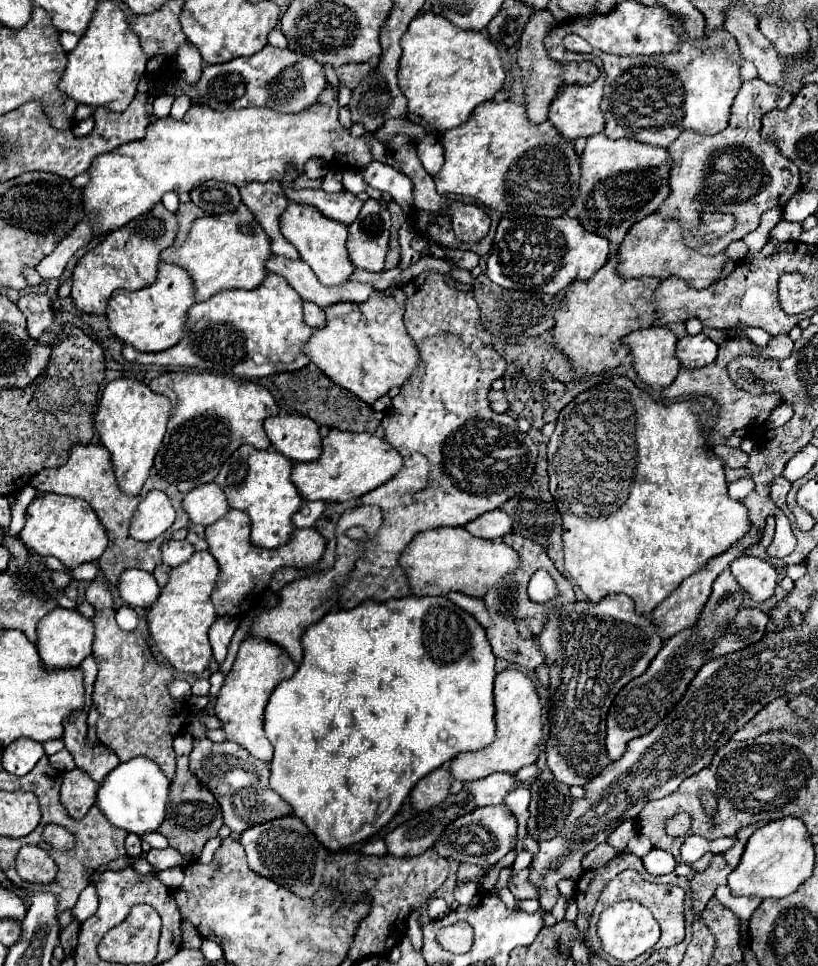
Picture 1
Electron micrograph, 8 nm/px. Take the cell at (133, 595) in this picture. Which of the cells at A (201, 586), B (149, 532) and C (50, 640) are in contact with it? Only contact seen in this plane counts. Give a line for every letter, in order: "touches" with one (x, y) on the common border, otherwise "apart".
A: touches (156, 599)
B: apart
C: apart

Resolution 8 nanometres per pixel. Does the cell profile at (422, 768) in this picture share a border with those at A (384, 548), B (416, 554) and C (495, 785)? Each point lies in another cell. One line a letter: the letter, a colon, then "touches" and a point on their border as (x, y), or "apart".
A: touches (374, 600)
B: touches (428, 595)
C: apart

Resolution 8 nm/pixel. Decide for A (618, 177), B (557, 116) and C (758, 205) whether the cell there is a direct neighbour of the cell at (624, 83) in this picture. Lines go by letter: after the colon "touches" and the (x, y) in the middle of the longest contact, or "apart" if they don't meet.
A: touches (633, 140)
B: touches (600, 101)
C: touches (714, 133)

